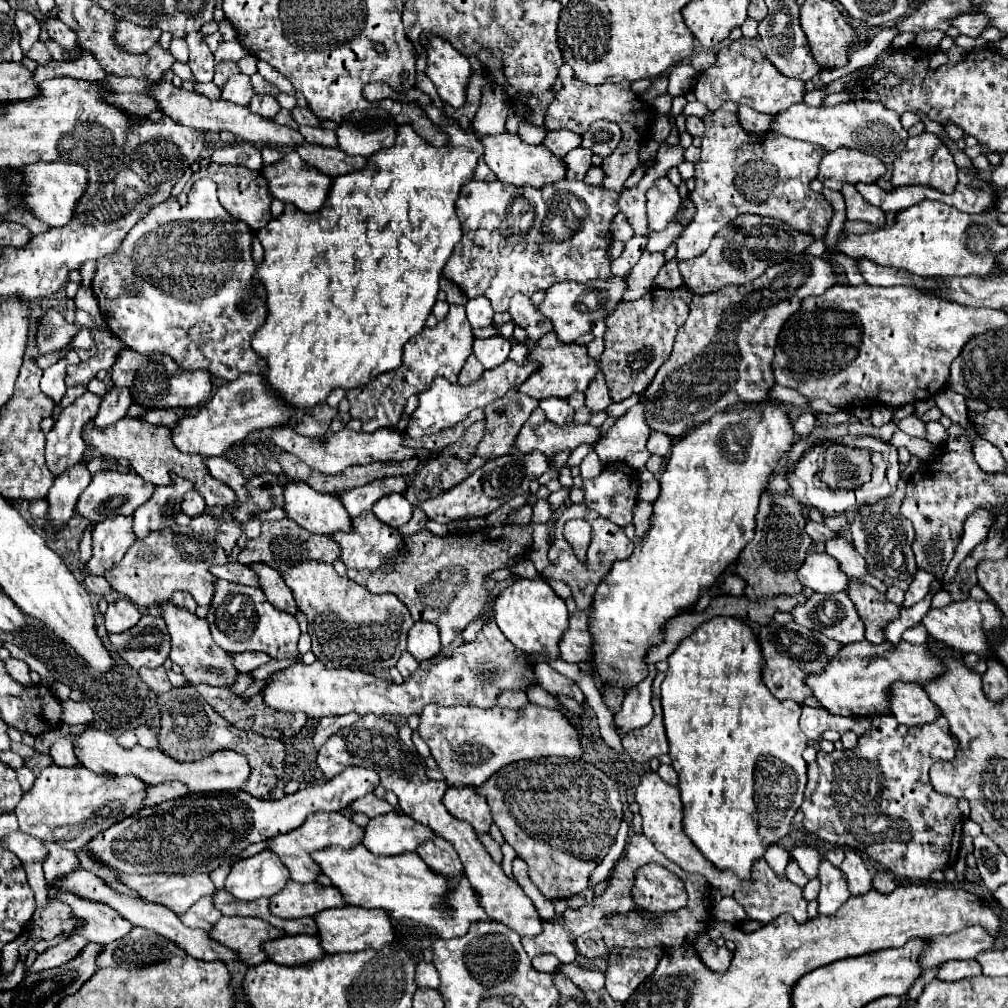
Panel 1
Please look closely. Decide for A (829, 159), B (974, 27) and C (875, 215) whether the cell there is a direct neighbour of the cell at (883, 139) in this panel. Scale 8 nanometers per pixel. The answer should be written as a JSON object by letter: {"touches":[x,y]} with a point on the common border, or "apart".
{"A":{"touches":[863,152]},"B":"apart","C":"apart"}

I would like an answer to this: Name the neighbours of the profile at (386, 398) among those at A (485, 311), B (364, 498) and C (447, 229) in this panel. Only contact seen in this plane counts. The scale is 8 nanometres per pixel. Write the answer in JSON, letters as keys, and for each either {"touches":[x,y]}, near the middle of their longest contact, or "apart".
{"A":{"touches":[467,318]},"B":"apart","C":{"touches":[388,370]}}

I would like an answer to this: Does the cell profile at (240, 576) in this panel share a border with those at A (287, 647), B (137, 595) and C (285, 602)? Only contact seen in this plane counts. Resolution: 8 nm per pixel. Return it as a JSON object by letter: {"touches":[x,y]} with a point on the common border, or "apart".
{"A":{"touches":[238,582]},"B":{"touches":[216,565]},"C":{"touches":[257,576]}}

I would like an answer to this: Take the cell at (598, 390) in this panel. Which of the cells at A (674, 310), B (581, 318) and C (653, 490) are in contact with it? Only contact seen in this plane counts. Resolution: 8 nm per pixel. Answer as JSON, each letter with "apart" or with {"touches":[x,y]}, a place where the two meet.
{"A":{"touches":[606,386]},"B":"apart","C":"apart"}

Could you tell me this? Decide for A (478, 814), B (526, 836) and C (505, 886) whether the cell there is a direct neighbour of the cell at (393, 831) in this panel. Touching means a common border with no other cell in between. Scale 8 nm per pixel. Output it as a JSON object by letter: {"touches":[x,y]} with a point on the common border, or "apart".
{"A":"apart","B":"apart","C":{"touches":[419,822]}}

